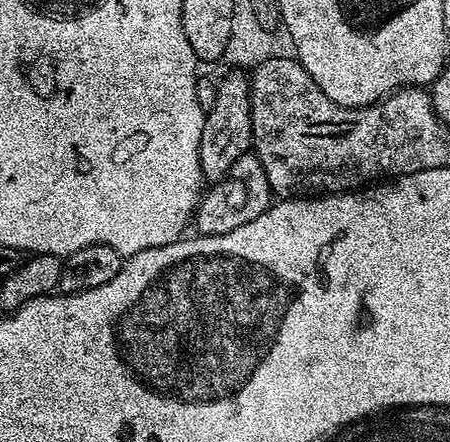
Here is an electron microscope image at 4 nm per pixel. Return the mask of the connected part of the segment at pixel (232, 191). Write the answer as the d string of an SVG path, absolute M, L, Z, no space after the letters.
M248 151L233 163L233 167L229 167L222 179L204 192L199 208L193 214L193 225L205 237L225 235L229 231L237 231L237 227L245 227L245 223L253 223L253 219L257 219L257 215L264 213L271 204L273 194L265 167L261 167L261 159L254 152Z

